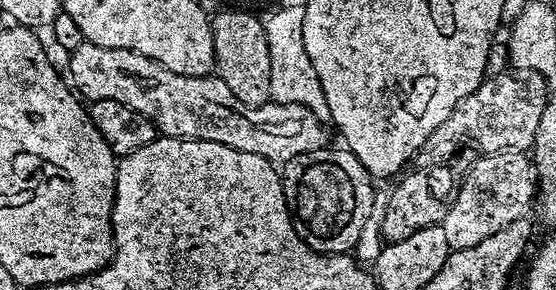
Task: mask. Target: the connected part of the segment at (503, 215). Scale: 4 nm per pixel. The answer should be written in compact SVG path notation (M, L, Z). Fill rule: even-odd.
M528 152L486 153L478 158L457 193L457 205L455 201L455 241L462 249L475 247L475 243L483 243L483 239L491 239L495 231L503 231L503 227L526 216L533 200L537 201L539 197L537 165Z

